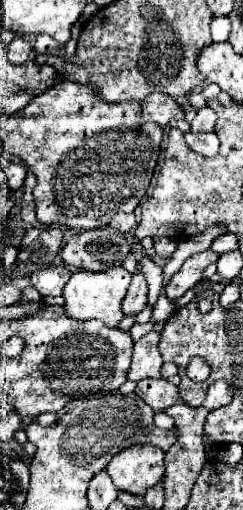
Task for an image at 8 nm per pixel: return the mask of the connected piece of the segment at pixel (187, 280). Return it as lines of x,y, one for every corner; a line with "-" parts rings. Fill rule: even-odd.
209,249
191,255
191,257
183,263
183,267
181,267
181,269
171,277
171,281
167,283
167,287
165,287
165,291
163,291
165,297
171,299
171,301
183,297
183,295
201,279
203,269
205,269
209,263
215,263
217,259
219,259
219,255
213,253
213,251
209,251

